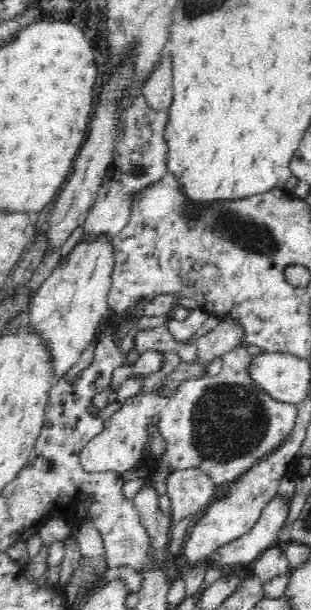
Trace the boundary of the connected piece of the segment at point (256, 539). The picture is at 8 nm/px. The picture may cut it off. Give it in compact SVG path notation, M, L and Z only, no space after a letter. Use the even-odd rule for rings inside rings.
M278 496L269 502L257 524L237 540L220 546L209 556L215 566L239 566L253 562L278 540L276 532L281 530L289 513L289 501Z

